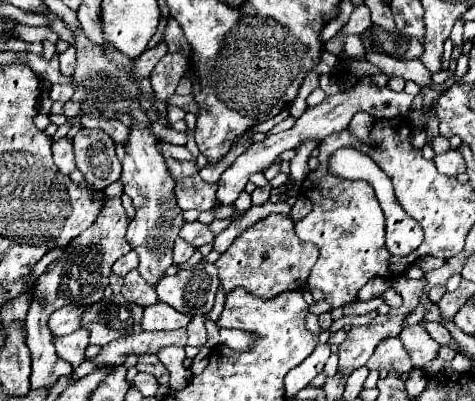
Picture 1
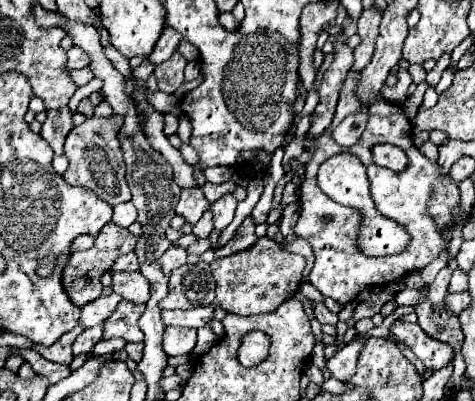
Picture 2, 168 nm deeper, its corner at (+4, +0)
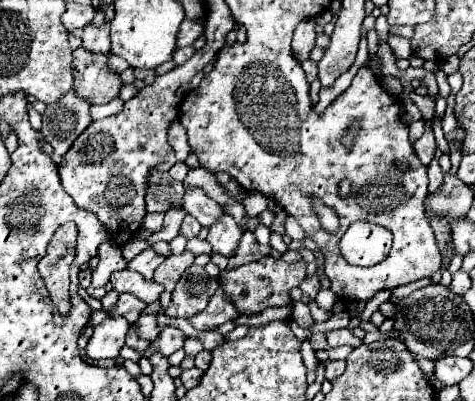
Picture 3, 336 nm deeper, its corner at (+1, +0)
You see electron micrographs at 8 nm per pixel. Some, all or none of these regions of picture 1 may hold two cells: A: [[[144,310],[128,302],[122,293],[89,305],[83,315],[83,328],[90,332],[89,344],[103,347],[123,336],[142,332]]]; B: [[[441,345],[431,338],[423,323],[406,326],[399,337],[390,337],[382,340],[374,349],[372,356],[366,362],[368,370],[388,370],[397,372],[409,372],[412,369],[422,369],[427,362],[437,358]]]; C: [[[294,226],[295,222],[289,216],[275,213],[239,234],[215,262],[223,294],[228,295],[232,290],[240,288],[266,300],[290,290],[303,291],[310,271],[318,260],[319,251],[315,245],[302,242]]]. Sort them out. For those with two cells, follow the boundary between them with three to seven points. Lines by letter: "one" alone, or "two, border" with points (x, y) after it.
A: one
B: two, border (399, 337), (412, 362), (413, 368)
C: one

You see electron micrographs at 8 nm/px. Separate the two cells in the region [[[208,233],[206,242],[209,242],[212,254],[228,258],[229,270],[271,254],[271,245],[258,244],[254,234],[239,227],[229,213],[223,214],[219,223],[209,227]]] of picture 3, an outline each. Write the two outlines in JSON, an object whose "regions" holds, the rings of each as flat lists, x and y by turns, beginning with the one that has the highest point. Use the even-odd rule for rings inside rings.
{"regions":[[[226,213,219,219,219,223,209,227,208,233,206,242,209,242,212,254,221,254,222,257,229,259,234,256,244,229,236,224,229,213]],[[244,231,234,256,228,259,227,269,233,270,233,268,239,268,239,265,243,266,269,256,271,249,271,245,258,244,253,233]]]}

